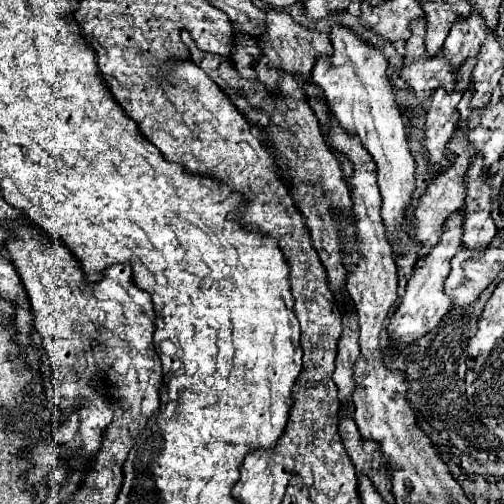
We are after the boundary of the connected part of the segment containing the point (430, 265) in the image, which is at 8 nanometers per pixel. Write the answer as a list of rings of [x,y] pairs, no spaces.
[[[456,211],[450,215],[450,219],[444,225],[444,235],[440,237],[440,241],[432,247],[432,251],[420,259],[420,263],[414,269],[414,275],[410,277],[408,285],[406,285],[406,295],[398,307],[398,311],[392,315],[390,325],[388,325],[388,333],[390,339],[396,347],[406,347],[412,341],[416,341],[420,335],[428,333],[432,327],[436,327],[440,323],[440,319],[450,311],[452,307],[452,299],[448,299],[448,295],[444,295],[444,279],[448,279],[448,271],[450,271],[450,261],[456,255],[460,243],[460,235],[462,235],[462,227],[464,227],[464,211]]]

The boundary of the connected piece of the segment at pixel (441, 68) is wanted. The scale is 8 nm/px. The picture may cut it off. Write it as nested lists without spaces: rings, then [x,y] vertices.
[[[424,17],[412,21],[412,35],[408,39],[404,67],[400,71],[400,77],[418,93],[420,99],[430,97],[438,87],[444,87],[446,91],[456,87],[456,67],[452,67],[452,63],[444,63],[444,51],[440,51],[436,59],[428,59],[428,55],[424,55],[424,23]]]

